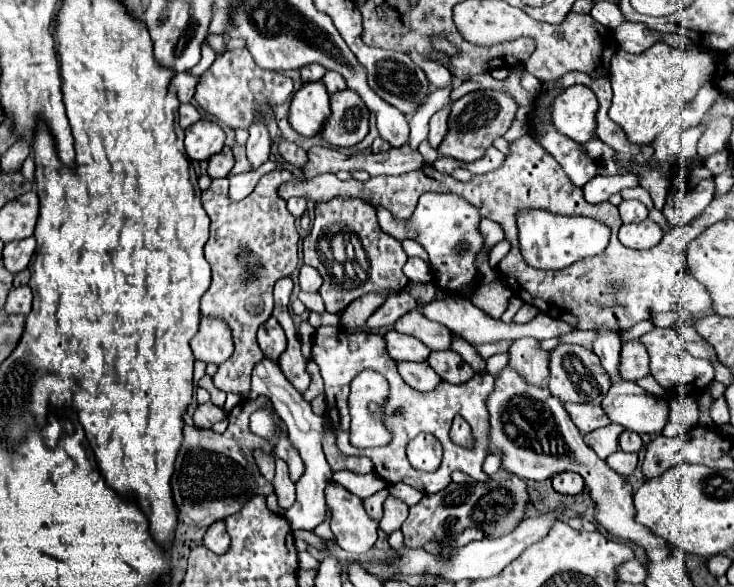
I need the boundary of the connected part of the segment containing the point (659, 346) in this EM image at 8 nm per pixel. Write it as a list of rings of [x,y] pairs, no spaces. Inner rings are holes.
[[[652,329],[650,333],[640,337],[640,343],[646,347],[648,357],[650,357],[650,373],[654,375],[654,379],[666,389],[672,391],[676,387],[682,385],[694,385],[698,391],[704,391],[712,381],[714,381],[714,367],[710,361],[706,359],[696,359],[692,357],[686,347],[684,341],[678,337],[676,329]]]

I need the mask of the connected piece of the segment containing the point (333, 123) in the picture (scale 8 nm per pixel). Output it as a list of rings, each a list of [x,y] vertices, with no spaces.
[[[344,89],[330,95],[330,117],[322,127],[322,137],[336,147],[354,147],[370,129],[370,111],[356,91]]]

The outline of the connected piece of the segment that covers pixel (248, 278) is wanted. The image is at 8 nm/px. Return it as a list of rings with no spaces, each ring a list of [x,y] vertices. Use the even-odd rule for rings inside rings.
[[[274,169],[268,175],[260,179],[256,189],[242,201],[230,201],[228,197],[228,179],[214,179],[212,187],[202,193],[202,205],[210,217],[210,239],[204,247],[206,261],[212,267],[212,285],[210,289],[202,295],[200,301],[200,313],[210,315],[210,317],[220,317],[224,319],[234,335],[234,355],[226,359],[222,365],[218,365],[216,375],[212,377],[214,385],[222,391],[230,391],[240,395],[242,399],[248,399],[250,395],[250,373],[258,361],[264,359],[262,349],[258,347],[256,341],[256,331],[258,327],[272,315],[272,287],[278,279],[290,277],[294,269],[298,267],[298,243],[300,235],[294,217],[286,209],[286,201],[278,197],[278,187],[286,181],[292,181],[294,175],[286,169]]]

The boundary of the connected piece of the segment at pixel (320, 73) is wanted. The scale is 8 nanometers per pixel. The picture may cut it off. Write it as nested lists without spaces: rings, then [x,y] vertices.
[[[310,63],[310,65],[302,67],[300,73],[302,73],[302,81],[308,83],[308,81],[320,81],[324,77],[326,69],[322,65],[318,65],[318,63]]]

